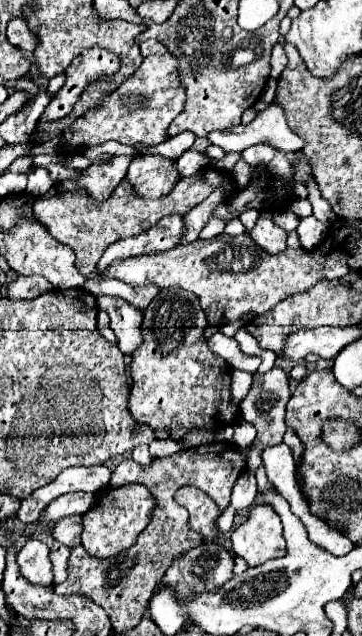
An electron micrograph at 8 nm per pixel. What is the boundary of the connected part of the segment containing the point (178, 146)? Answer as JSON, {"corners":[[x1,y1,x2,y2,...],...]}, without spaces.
{"corners":[[181,132,161,144,156,146,144,147,141,144,135,145,135,148,143,154,163,154,169,158,179,158,185,150,191,148,191,144,195,142,195,136,191,132]]}

